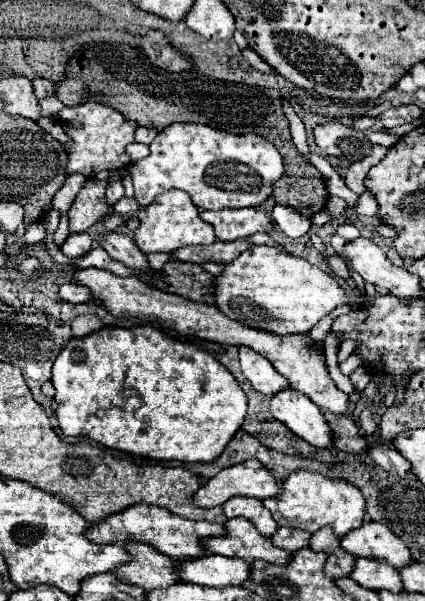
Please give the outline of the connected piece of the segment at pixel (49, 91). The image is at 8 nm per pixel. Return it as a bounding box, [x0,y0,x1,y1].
[32,79,56,99]

